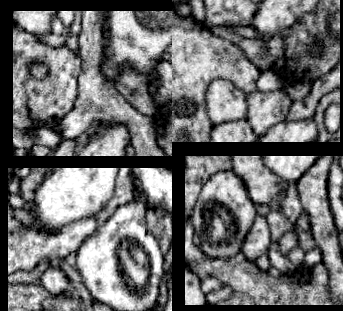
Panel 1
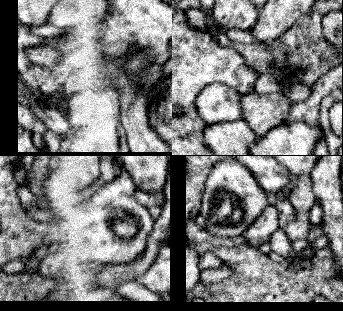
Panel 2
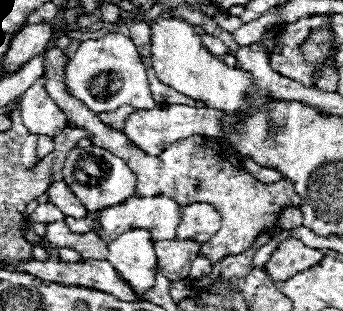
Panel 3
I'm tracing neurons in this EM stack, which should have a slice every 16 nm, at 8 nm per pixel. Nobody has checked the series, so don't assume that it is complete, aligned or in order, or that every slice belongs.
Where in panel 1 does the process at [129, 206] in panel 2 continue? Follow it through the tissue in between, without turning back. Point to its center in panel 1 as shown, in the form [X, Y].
[126, 271]

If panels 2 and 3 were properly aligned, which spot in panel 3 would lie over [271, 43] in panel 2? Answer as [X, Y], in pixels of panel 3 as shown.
[239, 285]

